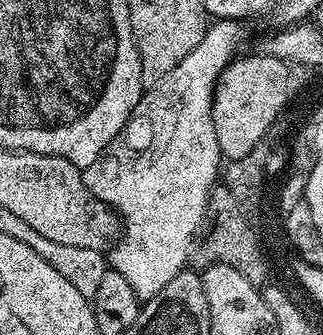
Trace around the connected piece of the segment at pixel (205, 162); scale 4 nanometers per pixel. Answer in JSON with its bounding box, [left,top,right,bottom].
[82,19,238,302]

